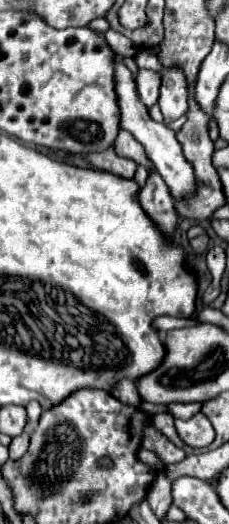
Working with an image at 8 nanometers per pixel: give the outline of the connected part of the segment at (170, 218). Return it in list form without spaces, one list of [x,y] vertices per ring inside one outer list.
[[[155,166],[149,168],[149,178],[139,194],[141,206],[145,208],[145,212],[159,224],[159,228],[165,234],[173,234],[175,230],[175,222],[177,222],[177,214],[175,214],[175,206],[173,206],[173,198],[169,194],[167,184],[161,180],[159,172]]]

